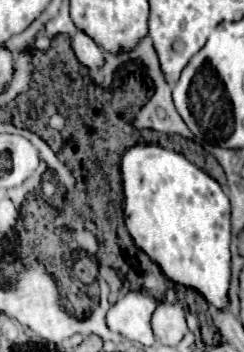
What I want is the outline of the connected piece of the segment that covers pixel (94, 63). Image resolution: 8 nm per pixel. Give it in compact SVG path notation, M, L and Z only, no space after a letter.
M80 30L72 36L72 48L76 52L78 62L88 70L96 70L104 64L104 52L100 50L100 46Z

